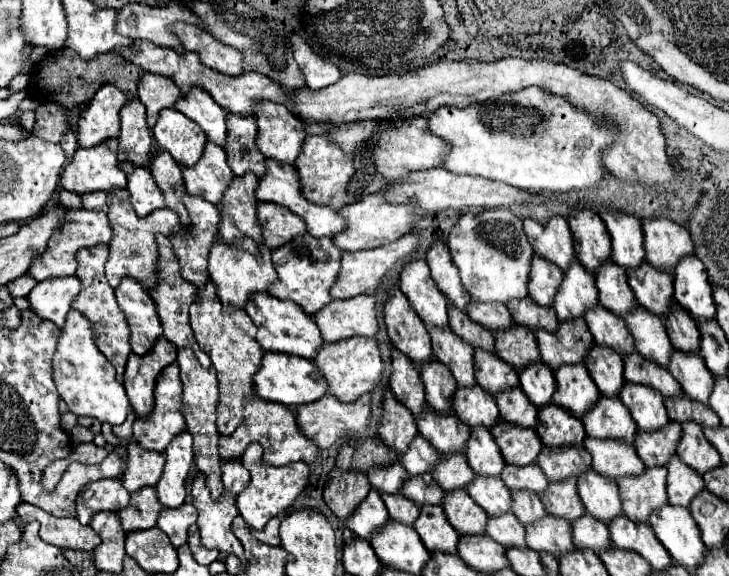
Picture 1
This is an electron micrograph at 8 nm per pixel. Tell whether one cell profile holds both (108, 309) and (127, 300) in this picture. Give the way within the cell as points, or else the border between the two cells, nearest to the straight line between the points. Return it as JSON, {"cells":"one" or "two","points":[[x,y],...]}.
{"cells":"two","points":[[114,289],[118,306],[124,313],[128,323],[132,353]]}

